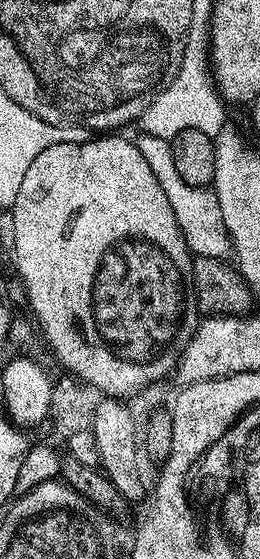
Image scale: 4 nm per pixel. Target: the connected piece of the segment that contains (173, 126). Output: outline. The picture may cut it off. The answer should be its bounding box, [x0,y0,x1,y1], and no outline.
[138,49,225,157]

